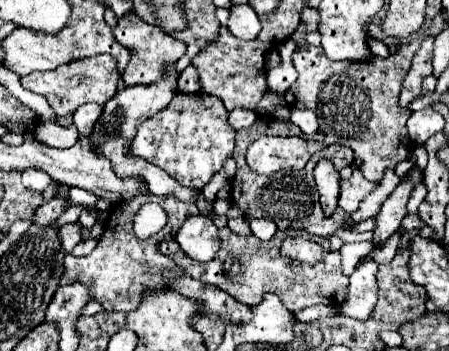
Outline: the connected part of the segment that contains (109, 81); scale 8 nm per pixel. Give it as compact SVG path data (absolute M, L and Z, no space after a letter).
M99 54L91 58L73 60L69 64L59 66L57 70L31 72L27 76L21 76L21 86L25 90L45 96L51 108L55 110L55 114L65 116L65 114L73 114L85 102L105 104L109 98L113 98L119 86L119 74L115 70L115 58L111 58L109 54Z

